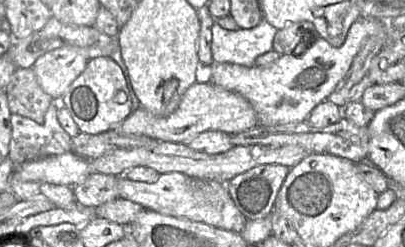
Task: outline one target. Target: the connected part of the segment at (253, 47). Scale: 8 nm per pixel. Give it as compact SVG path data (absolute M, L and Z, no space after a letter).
M264 19L254 28L234 31L222 28L215 20L211 41L213 61L253 66L258 56L273 50L277 31Z

